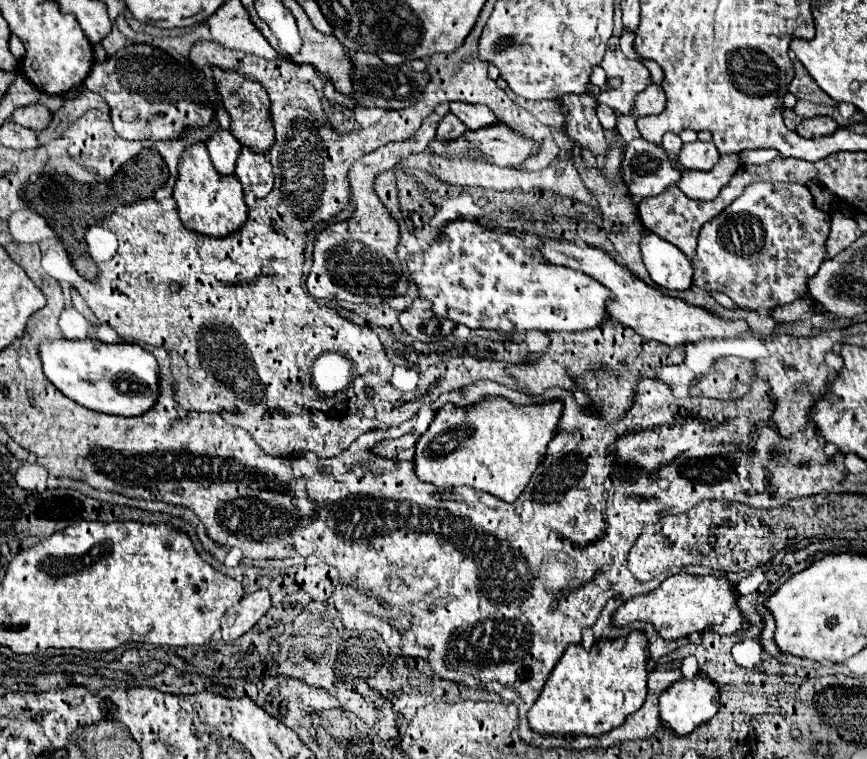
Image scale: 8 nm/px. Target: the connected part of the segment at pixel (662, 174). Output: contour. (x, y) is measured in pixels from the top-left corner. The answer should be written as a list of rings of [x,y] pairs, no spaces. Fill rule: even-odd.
[[[642,138],[628,144],[622,160],[622,178],[636,200],[658,196],[668,186],[674,186],[680,176],[682,170],[674,166],[662,146]]]

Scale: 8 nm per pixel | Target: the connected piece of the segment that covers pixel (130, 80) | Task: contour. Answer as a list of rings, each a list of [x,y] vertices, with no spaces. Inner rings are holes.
[[[148,44],[124,46],[112,58],[96,62],[90,76],[84,82],[84,88],[100,94],[108,102],[114,130],[124,140],[178,140],[182,138],[186,128],[208,126],[216,116],[216,108],[222,106],[214,78],[206,78],[202,72],[198,72],[196,64],[176,60],[168,52],[162,54],[160,50]]]

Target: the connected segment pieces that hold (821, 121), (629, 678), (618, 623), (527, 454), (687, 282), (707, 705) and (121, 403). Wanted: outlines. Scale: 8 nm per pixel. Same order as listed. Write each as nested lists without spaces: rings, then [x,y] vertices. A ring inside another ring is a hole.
[[[820,116],[820,118],[810,118],[810,120],[802,120],[796,128],[796,134],[802,138],[820,138],[820,136],[828,136],[838,128],[838,124],[828,118],[828,116]]]
[[[632,632],[616,640],[596,640],[590,648],[568,646],[528,712],[530,730],[542,736],[600,736],[618,728],[646,700],[646,634]]]
[[[680,572],[668,576],[650,594],[626,600],[614,612],[610,626],[624,628],[632,622],[650,622],[664,640],[678,640],[692,632],[706,632],[706,630],[714,630],[718,634],[734,634],[748,626],[746,620],[742,618],[742,612],[736,606],[736,600],[738,594],[728,580],[714,576],[690,576]]]
[[[486,398],[468,410],[446,404],[416,440],[416,476],[438,488],[470,486],[504,502],[514,502],[538,468],[548,442],[554,438],[560,414],[560,402],[516,406],[504,398]]]
[[[644,232],[640,248],[648,274],[660,288],[684,292],[692,286],[690,260],[674,244],[652,232]]]
[[[696,674],[692,680],[678,680],[670,688],[666,688],[660,696],[660,720],[678,736],[690,734],[700,724],[706,724],[718,712],[718,688],[716,684],[704,676]]]
[[[54,340],[40,344],[48,380],[74,402],[116,416],[142,416],[158,400],[160,364],[138,344],[104,344],[100,340]]]

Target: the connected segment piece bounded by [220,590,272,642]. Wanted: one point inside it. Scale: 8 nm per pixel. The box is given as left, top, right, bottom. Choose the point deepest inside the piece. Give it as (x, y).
(252, 607)

